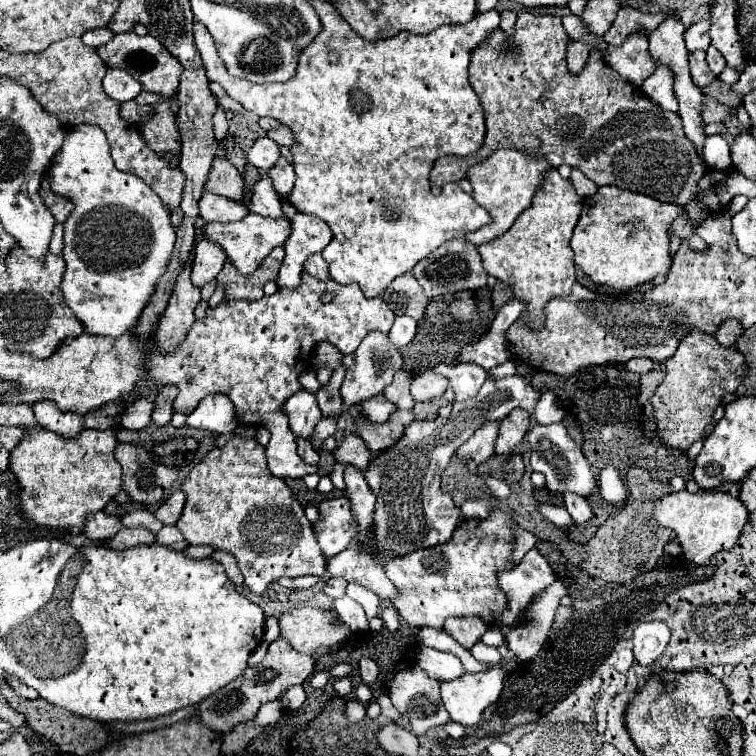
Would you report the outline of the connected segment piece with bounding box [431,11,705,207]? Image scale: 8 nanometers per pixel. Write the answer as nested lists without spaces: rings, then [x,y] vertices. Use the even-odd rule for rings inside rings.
[[[523,11],[517,15],[517,27],[513,37],[505,37],[501,29],[493,31],[493,35],[473,53],[469,67],[471,87],[475,89],[485,111],[485,143],[479,153],[471,157],[461,159],[455,155],[447,155],[437,159],[431,171],[431,185],[443,187],[445,183],[467,179],[469,167],[485,161],[497,149],[513,147],[523,153],[539,153],[547,159],[549,165],[555,167],[577,167],[599,187],[617,185],[621,189],[639,191],[643,195],[651,195],[657,201],[675,203],[683,207],[695,193],[697,181],[705,173],[705,163],[697,155],[695,145],[691,145],[691,141],[685,137],[681,117],[661,109],[641,91],[641,87],[623,81],[613,69],[607,67],[607,63],[601,61],[601,55],[597,51],[589,55],[589,63],[581,75],[569,75],[565,63],[567,39],[569,35],[561,25],[561,17],[537,15],[531,11]],[[505,41],[515,43],[517,49],[505,51]]]

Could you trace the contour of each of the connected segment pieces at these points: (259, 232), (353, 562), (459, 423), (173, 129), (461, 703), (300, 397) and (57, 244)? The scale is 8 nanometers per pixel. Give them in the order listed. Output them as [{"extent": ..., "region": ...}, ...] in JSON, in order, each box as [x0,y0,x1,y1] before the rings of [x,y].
[{"extent":[203,213,291,275],"region":[[[249,213],[243,221],[237,223],[207,223],[203,227],[203,237],[223,245],[229,261],[237,267],[241,275],[251,275],[261,265],[261,261],[271,253],[271,249],[283,245],[289,235],[291,235],[289,219],[269,219],[255,213]]]},{"extent":[327,545,397,599],"region":[[[349,545],[339,555],[327,559],[327,575],[359,583],[377,593],[381,599],[393,599],[397,595],[395,585],[391,585],[383,567],[361,551],[357,551],[355,545]]]},{"extent":[365,375,539,555],"region":[[[511,375],[499,381],[491,381],[487,379],[481,387],[481,391],[477,393],[477,397],[471,397],[467,401],[461,401],[461,405],[453,407],[453,413],[449,419],[441,419],[437,417],[435,421],[413,421],[407,431],[405,437],[401,441],[397,441],[389,451],[383,451],[379,455],[375,455],[375,459],[371,461],[371,467],[365,471],[365,479],[371,487],[371,491],[377,497],[377,511],[375,511],[375,531],[373,531],[373,543],[375,547],[379,547],[385,555],[405,555],[409,551],[421,549],[421,547],[433,547],[433,545],[441,545],[447,539],[451,539],[453,531],[459,527],[459,523],[465,521],[465,517],[461,515],[461,511],[453,505],[453,499],[449,493],[443,493],[439,487],[441,481],[441,471],[449,465],[453,453],[473,435],[473,431],[477,431],[483,423],[487,421],[501,421],[503,417],[507,417],[513,409],[525,409],[529,413],[533,413],[535,409],[535,401],[539,399],[539,391],[535,391],[529,383],[523,381],[521,375]]]},{"extent":[139,101,179,155],"region":[[[163,101],[155,105],[155,115],[139,125],[139,131],[145,143],[159,155],[179,155],[179,131],[175,123],[175,113],[171,111],[171,103]]]},{"extent":[441,667,507,727],"region":[[[493,667],[485,673],[465,673],[463,677],[441,683],[441,699],[451,715],[451,721],[469,727],[479,723],[485,707],[499,699],[507,671]]]},{"extent":[283,389,321,441],"region":[[[305,389],[297,391],[293,397],[287,399],[283,411],[289,417],[291,431],[301,439],[311,441],[311,433],[315,433],[315,425],[321,419],[321,409],[317,407],[315,393],[309,393]]]},{"extent":[49,223,63,255],"region":[[[57,223],[53,227],[53,237],[51,237],[51,243],[49,243],[49,251],[59,255],[63,251],[63,225]]]}]

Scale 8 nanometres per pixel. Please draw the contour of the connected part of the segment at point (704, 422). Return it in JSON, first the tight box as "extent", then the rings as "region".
{"extent":[651,329,745,451],"region":[[[695,329],[693,333],[683,337],[675,355],[665,363],[665,371],[667,371],[665,381],[657,387],[657,391],[651,399],[653,415],[657,419],[657,433],[667,447],[677,447],[677,449],[685,451],[705,433],[723,395],[735,393],[735,389],[741,385],[741,381],[745,377],[745,357],[735,347],[721,347],[713,335],[707,335],[707,333]]]}

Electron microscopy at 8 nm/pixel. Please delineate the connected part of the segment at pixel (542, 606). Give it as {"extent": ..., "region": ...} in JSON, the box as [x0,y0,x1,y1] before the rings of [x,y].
{"extent":[507,581,565,661],"region":[[[555,581],[541,593],[537,593],[529,601],[529,617],[525,623],[517,625],[509,635],[507,635],[507,647],[521,659],[529,661],[539,653],[547,639],[549,631],[553,625],[555,609],[559,607],[559,599],[565,595],[565,587],[561,581]]]}

